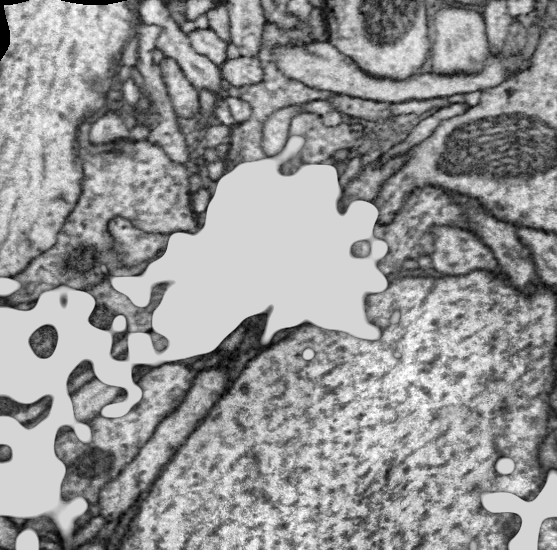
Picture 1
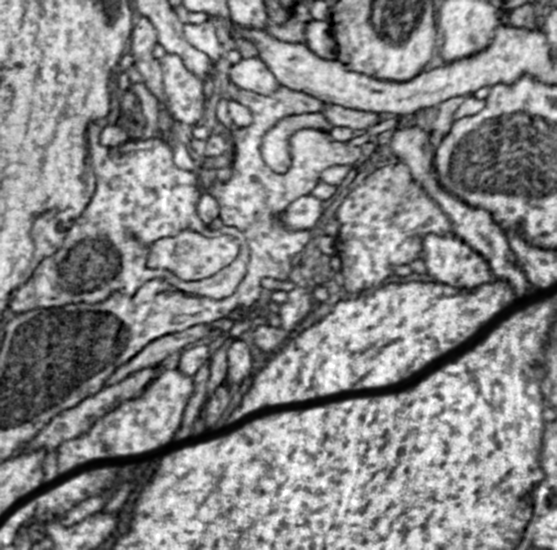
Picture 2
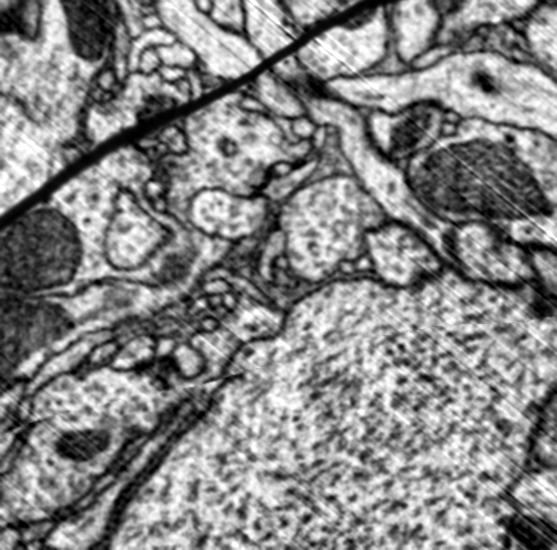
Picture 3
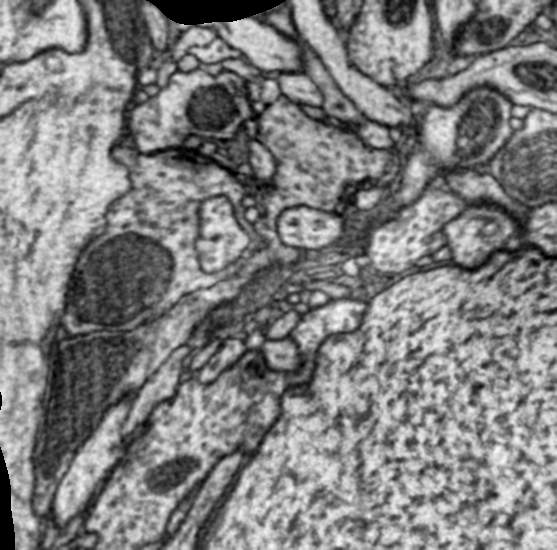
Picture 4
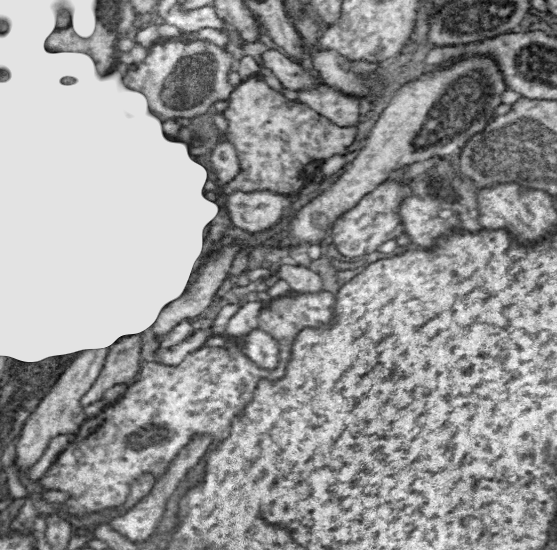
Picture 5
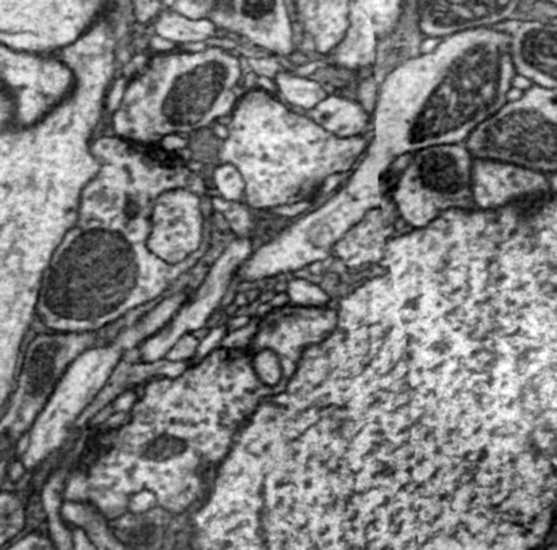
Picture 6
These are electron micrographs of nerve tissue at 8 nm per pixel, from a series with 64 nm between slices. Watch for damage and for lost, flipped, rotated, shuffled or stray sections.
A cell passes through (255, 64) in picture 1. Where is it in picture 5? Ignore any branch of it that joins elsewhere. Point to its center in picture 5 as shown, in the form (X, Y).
(295, 79)

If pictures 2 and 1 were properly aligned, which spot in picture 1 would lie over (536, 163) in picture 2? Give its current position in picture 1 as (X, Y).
(533, 155)

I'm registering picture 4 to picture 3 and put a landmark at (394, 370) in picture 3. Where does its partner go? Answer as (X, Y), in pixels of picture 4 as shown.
(443, 360)

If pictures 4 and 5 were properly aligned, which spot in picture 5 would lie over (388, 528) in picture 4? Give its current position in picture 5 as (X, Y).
(352, 509)

